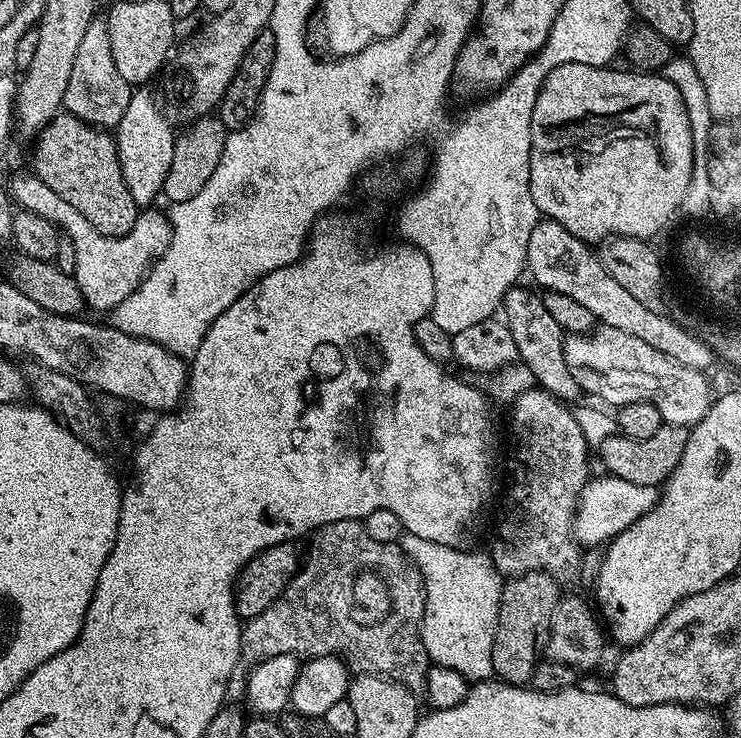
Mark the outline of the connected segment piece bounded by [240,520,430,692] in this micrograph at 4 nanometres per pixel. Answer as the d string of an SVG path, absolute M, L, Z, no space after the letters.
M359 520L334 522L319 529L314 539L308 561L305 564L303 561L284 593L265 612L251 617L243 625L241 661L255 666L274 655L295 654L300 658L315 658L336 653L343 657L353 673L394 675L413 692L421 691L430 661L420 637L420 623L424 617L424 580L415 564L396 544L374 542L374 538L364 532L364 525Z

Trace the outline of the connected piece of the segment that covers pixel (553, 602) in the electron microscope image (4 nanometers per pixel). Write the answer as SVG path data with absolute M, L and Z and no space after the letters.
M525 572L523 576L513 576L500 589L500 613L492 647L493 673L506 684L527 685L531 681L536 665L541 663L551 630L555 610L562 599L562 592L556 585L557 577L550 572Z

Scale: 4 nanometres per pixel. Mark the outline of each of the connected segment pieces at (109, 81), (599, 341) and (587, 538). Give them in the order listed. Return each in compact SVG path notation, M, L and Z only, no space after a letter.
M93 18L90 26L86 26L86 35L82 37L82 43L78 45L78 54L74 57L74 70L70 70L70 82L66 82L63 111L95 128L112 130L118 122L122 122L122 114L126 114L126 106L130 106L133 91L133 85L128 84L126 78L118 74L118 66L114 66L114 54L110 54L107 19Z
M603 326L591 334L568 334L564 337L566 366L574 374L581 393L605 400L605 405L619 406L630 402L650 402L658 406L665 424L691 426L708 412L714 399L714 391L708 385L708 376L695 372L672 358L666 358L662 350L646 346L642 338Z
M611 474L603 475L597 480L596 477L589 479L580 491L580 501L576 503L576 516L572 520L572 534L577 545L588 550L615 540L618 534L622 534L622 530L626 530L634 522L638 522L638 518L654 510L658 499L657 486L634 486L634 482L626 482Z

